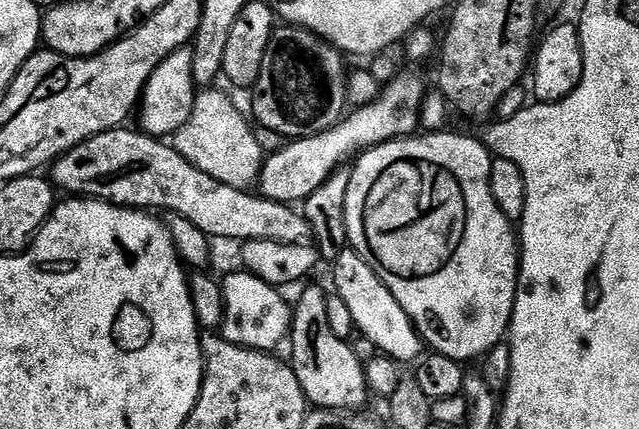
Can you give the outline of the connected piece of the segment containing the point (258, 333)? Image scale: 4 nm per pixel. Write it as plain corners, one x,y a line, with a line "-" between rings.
237,269
223,276
224,321
218,331
226,341
251,351
275,352
280,342
289,338
292,329
293,304
283,299
277,288
270,286
249,271

